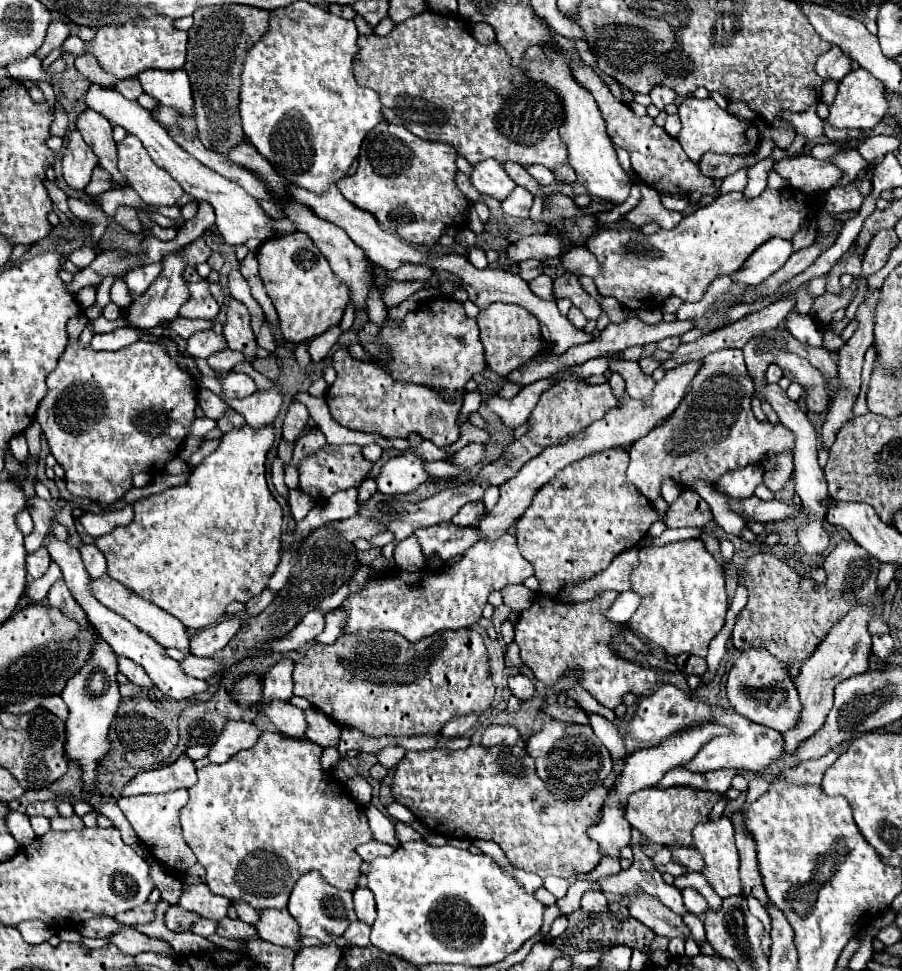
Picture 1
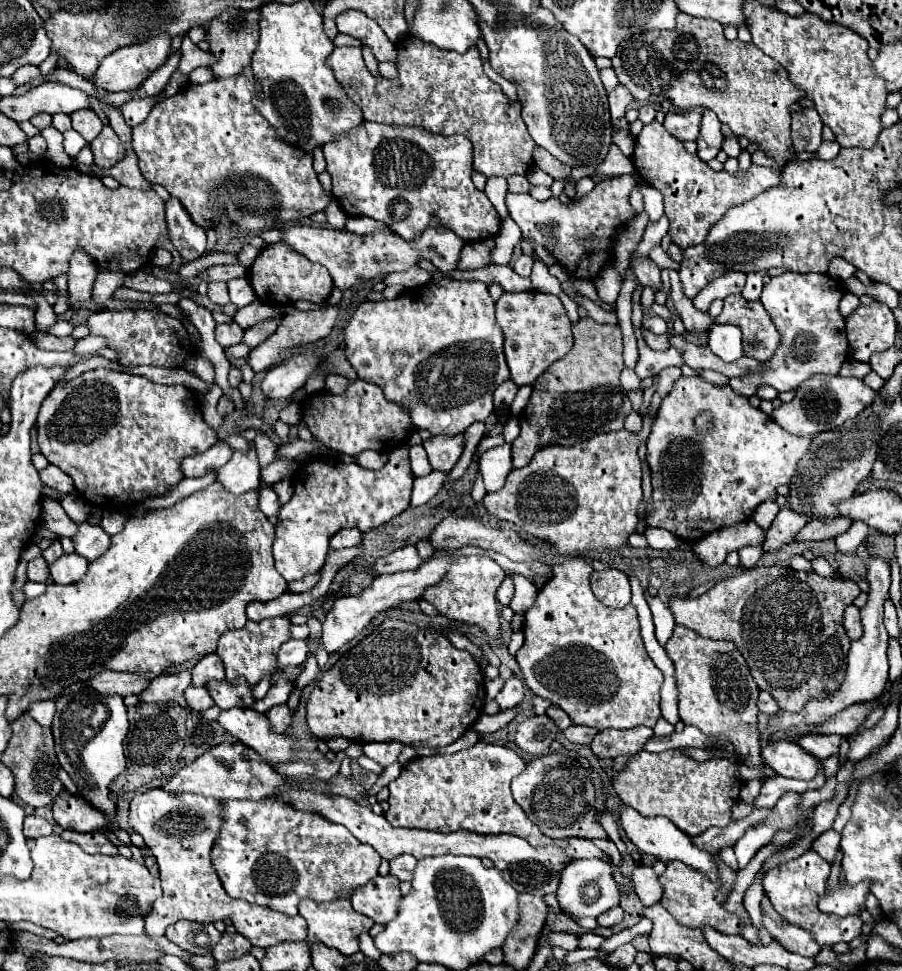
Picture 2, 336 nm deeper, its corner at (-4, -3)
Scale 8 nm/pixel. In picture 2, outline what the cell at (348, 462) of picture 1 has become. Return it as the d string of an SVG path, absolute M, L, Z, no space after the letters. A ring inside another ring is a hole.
M402 445L390 451L388 463L378 471L362 469L356 463L314 459L300 465L290 481L294 485L294 495L278 513L280 523L276 525L276 541L272 549L278 573L286 581L296 581L322 569L330 537L338 529L356 527L360 531L370 531L406 511L410 507L414 477L408 445Z

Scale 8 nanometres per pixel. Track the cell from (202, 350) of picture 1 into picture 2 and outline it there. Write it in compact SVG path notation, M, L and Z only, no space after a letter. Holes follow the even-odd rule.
M224 323L224 325L216 327L216 341L224 349L242 343L242 335L244 335L244 329L240 325L236 325L236 323Z

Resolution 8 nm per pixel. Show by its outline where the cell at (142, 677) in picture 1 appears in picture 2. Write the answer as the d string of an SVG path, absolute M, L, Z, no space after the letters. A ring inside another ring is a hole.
M190 685L190 687L184 691L184 699L186 699L188 707L194 709L194 711L202 711L202 709L208 709L208 707L214 705L212 697L208 695L208 691L206 691L204 687L194 687L194 685Z

